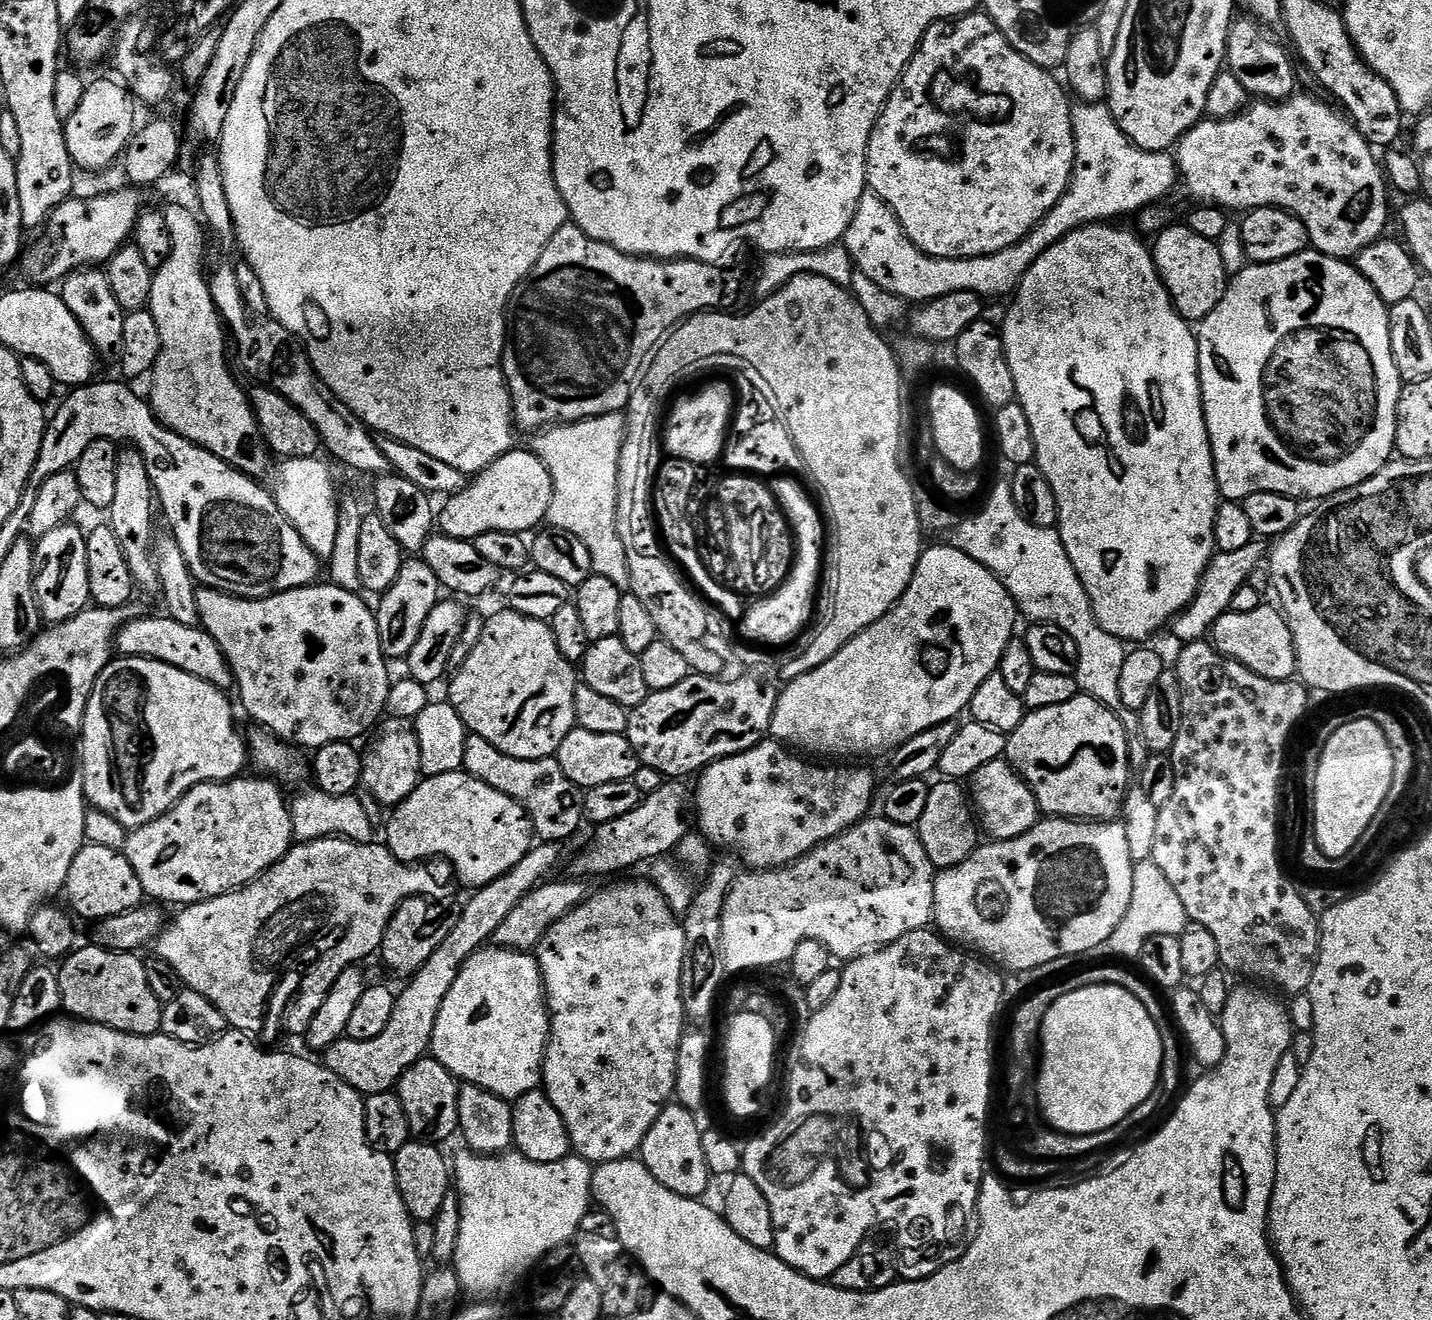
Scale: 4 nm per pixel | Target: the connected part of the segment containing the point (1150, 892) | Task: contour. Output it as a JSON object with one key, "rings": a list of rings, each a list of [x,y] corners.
{"rings":[[[1151,858],[1142,860],[1134,867],[1134,890],[1130,898],[1130,906],[1126,910],[1122,922],[1118,922],[1114,934],[1110,934],[1106,948],[1116,956],[1136,958],[1139,957],[1142,946],[1146,946],[1149,936],[1170,934],[1180,937],[1182,930],[1186,930],[1189,923],[1186,906],[1182,906],[1177,892],[1174,891],[1174,886],[1170,886],[1166,874],[1162,874],[1162,870],[1158,870],[1158,866]]]}

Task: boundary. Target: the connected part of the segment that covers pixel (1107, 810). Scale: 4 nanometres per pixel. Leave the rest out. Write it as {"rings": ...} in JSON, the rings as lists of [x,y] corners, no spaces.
{"rings":[[[1079,695],[1062,702],[1062,706],[1033,708],[1024,721],[1007,733],[1006,760],[1036,796],[1039,811],[1052,818],[1085,822],[1112,822],[1123,813],[1124,800],[1133,783],[1132,760],[1128,757],[1129,729],[1119,715],[1092,696]]]}

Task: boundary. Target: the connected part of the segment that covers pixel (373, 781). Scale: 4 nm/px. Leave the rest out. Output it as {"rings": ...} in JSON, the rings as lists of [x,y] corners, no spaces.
{"rings":[[[387,717],[381,721],[381,724],[373,731],[367,748],[363,749],[363,778],[361,783],[363,787],[368,788],[371,794],[388,808],[395,807],[405,800],[411,794],[422,779],[421,770],[421,751],[418,745],[418,738],[415,732],[413,721],[408,719],[394,719]]]}

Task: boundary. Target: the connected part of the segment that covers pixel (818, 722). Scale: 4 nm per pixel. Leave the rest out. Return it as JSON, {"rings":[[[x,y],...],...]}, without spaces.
{"rings":[[[951,543],[936,544],[933,548],[925,547],[920,553],[916,573],[910,586],[904,592],[904,597],[881,620],[874,622],[874,626],[870,626],[862,634],[855,636],[849,644],[842,646],[842,650],[838,650],[838,654],[834,654],[834,658],[830,658],[830,662],[826,662],[798,678],[789,680],[783,685],[785,688],[782,688],[776,698],[771,735],[785,745],[795,746],[797,749],[805,748],[805,750],[800,749],[805,753],[825,752],[828,756],[872,756],[875,752],[895,753],[896,749],[902,747],[910,738],[939,724],[955,721],[956,715],[963,708],[965,711],[971,705],[978,686],[982,686],[982,682],[986,682],[986,678],[990,678],[992,673],[999,669],[1000,659],[1006,646],[1017,635],[1016,620],[1018,621],[1016,600],[1006,590],[1004,581],[999,576],[986,570],[986,566],[974,562],[974,558],[970,558]]]}

